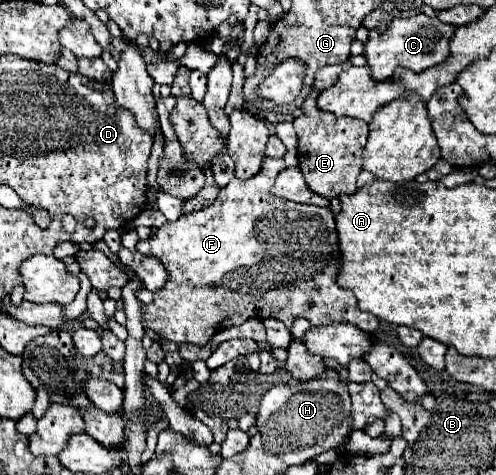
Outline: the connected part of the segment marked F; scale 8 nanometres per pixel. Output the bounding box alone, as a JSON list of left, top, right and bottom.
[136,158,378,346]

